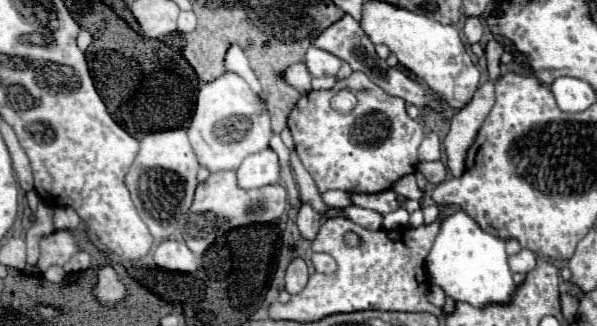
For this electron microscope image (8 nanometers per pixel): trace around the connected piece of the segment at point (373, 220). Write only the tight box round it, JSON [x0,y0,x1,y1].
[326,206,384,230]

